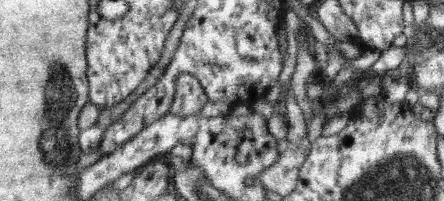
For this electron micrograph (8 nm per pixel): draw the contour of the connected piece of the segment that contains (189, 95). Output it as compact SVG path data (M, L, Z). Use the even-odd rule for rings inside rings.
M182 74L175 87L175 96L170 105L170 114L190 116L197 114L207 103L207 97L196 76Z

